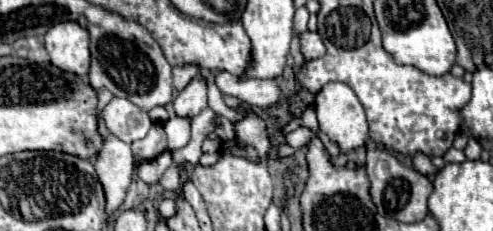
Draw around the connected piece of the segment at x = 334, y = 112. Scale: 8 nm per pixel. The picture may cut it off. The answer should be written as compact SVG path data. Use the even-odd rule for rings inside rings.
M328 83L322 87L320 93L316 93L316 115L318 115L318 123L320 123L320 131L326 133L332 141L336 141L340 145L340 151L348 151L348 149L356 149L364 143L368 143L368 121L366 121L366 113L362 103L358 101L356 93L350 89L350 85L346 83Z

